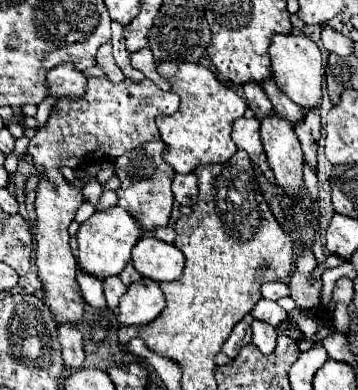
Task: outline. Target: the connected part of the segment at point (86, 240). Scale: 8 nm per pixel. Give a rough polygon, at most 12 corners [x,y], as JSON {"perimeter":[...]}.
{"perimeter":[[122,207],[78,229],[78,267],[118,275],[144,229]]}

